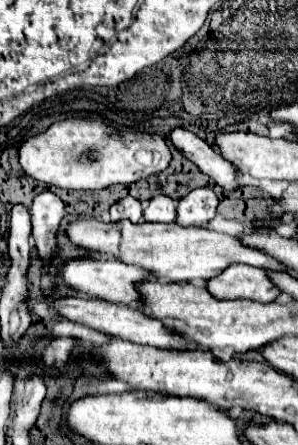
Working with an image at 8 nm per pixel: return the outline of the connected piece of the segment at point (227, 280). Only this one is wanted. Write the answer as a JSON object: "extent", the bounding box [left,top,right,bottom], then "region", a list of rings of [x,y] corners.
{"extent":[207,263,279,303],"region":[[[243,263],[229,265],[219,277],[211,277],[207,291],[215,299],[251,299],[259,303],[271,303],[279,295],[263,269]]]}

